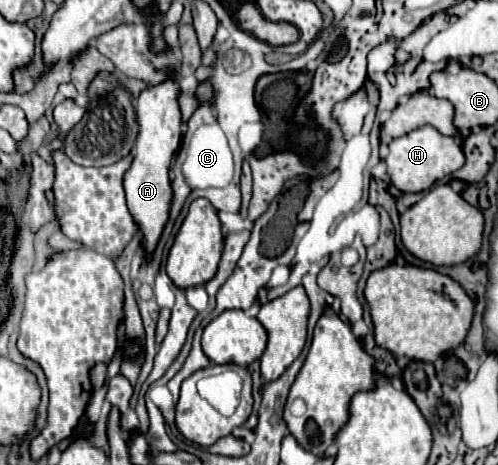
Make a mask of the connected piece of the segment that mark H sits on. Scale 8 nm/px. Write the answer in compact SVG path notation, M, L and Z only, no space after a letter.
M425 125L393 139L389 143L389 155L385 157L385 163L387 163L387 173L391 177L391 185L395 185L403 193L421 193L427 191L435 181L463 167L465 155L451 137L441 135L431 125Z

